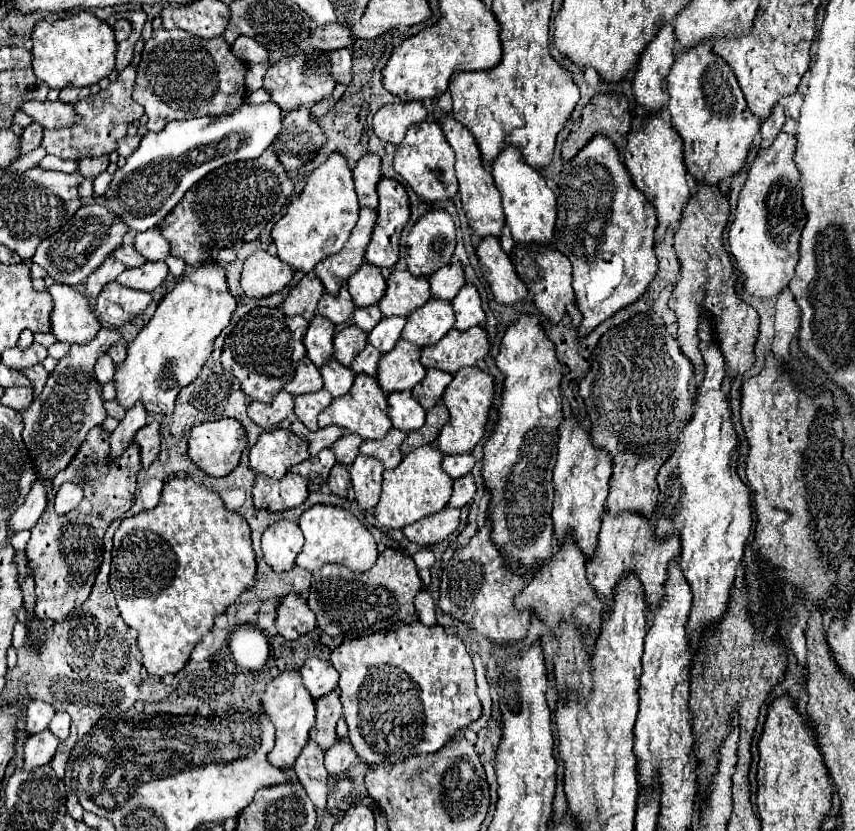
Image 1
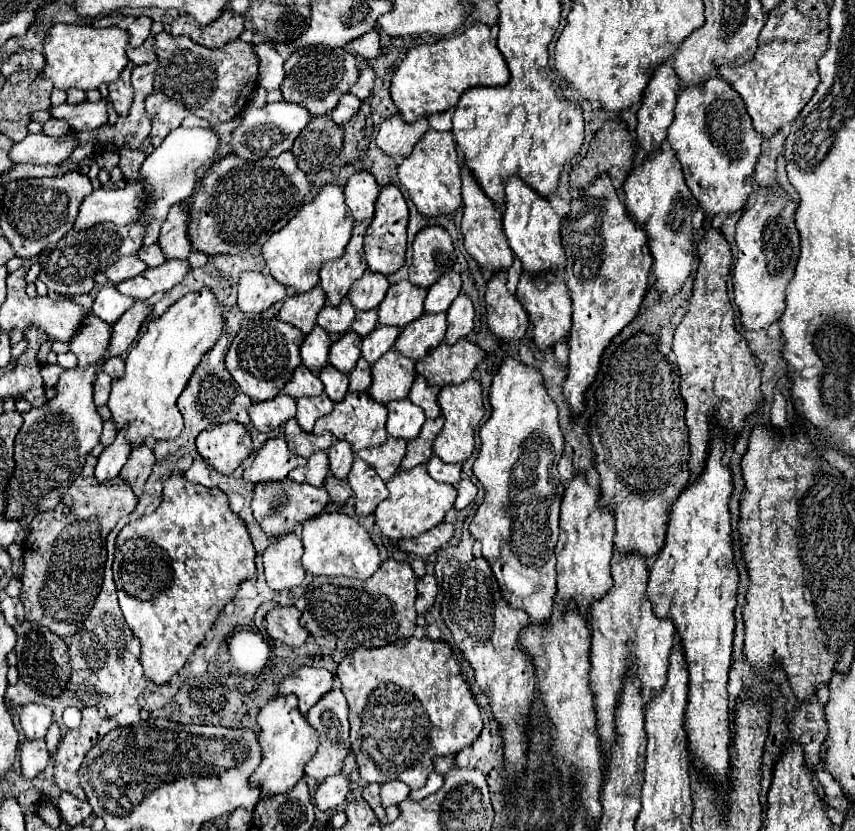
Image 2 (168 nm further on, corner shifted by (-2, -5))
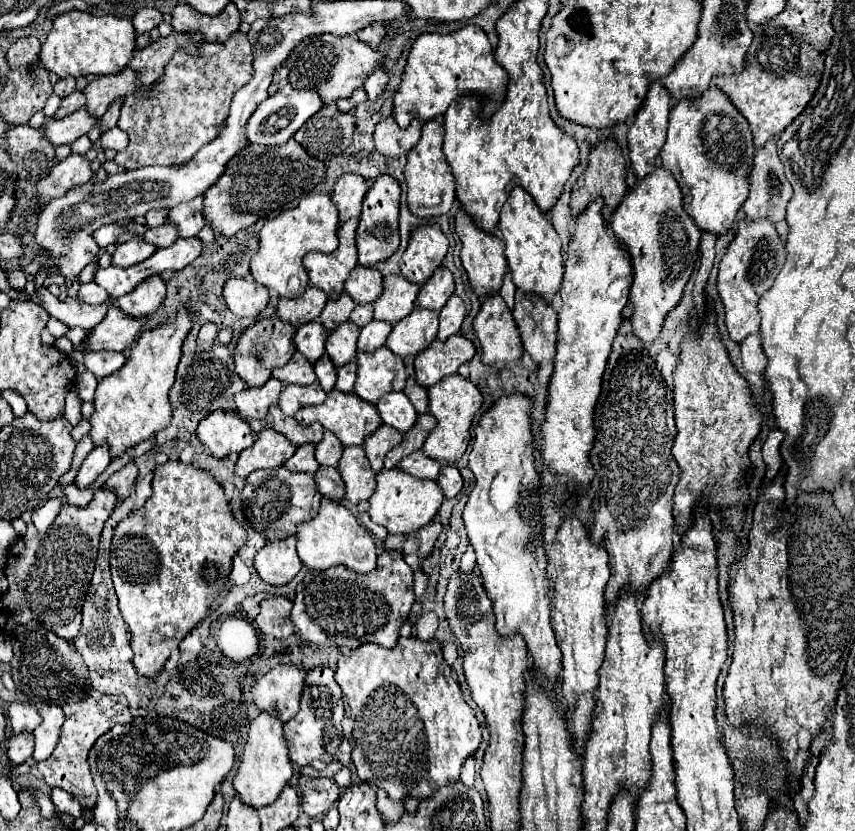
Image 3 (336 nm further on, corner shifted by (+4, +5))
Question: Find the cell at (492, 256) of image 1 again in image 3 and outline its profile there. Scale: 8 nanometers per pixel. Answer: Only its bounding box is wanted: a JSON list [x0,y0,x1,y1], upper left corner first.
[473,294,523,366]

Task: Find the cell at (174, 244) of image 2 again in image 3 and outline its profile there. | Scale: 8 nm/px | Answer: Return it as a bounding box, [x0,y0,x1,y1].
[169,196,205,238]

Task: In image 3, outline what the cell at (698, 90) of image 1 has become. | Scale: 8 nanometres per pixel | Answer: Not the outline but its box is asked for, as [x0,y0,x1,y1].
[661,88,755,236]

